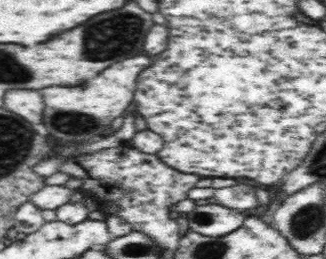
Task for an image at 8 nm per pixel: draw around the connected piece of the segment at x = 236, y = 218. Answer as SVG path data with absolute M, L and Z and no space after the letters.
M222 204L196 206L187 213L189 230L211 238L224 237L243 227L246 215Z

